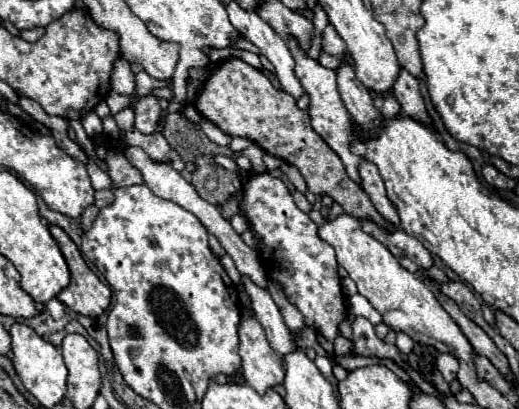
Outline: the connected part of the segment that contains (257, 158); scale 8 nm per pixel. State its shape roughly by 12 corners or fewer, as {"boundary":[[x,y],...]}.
{"boundary":[[249,146],[235,156],[247,156],[253,172],[265,172],[263,150]]}

